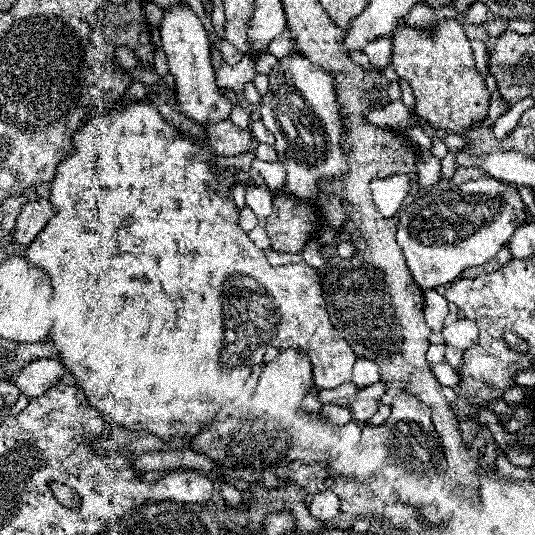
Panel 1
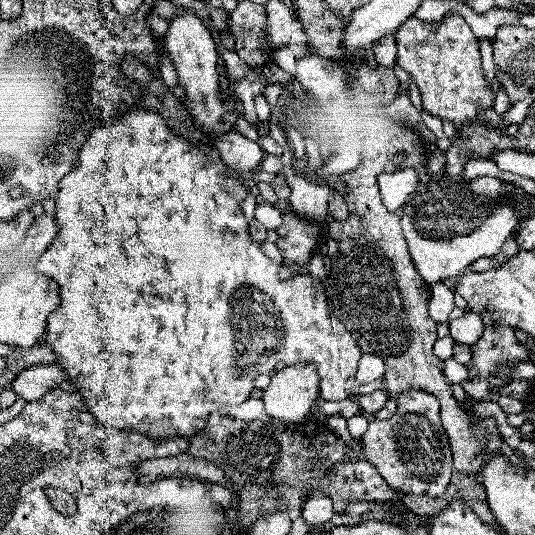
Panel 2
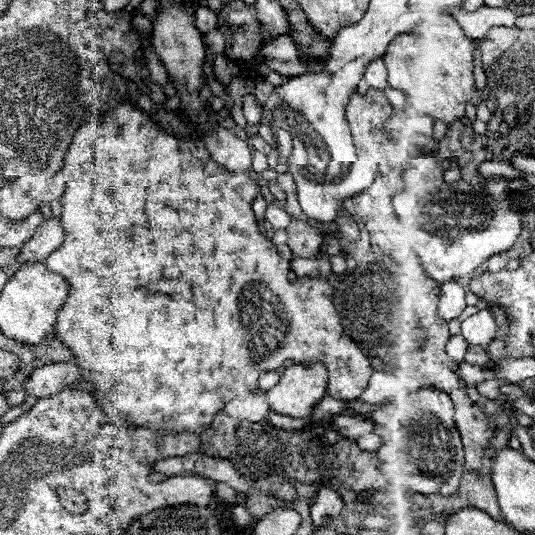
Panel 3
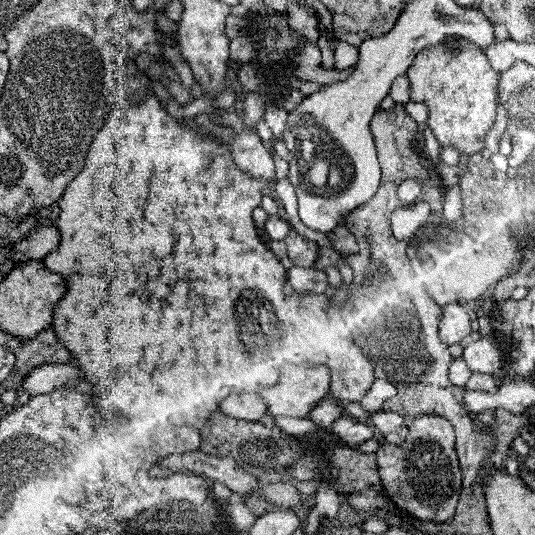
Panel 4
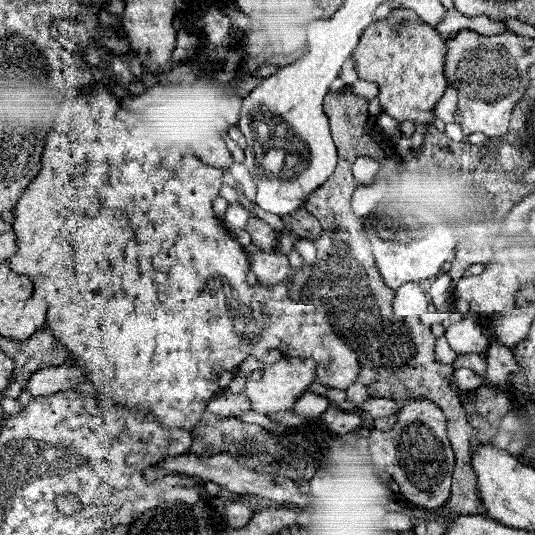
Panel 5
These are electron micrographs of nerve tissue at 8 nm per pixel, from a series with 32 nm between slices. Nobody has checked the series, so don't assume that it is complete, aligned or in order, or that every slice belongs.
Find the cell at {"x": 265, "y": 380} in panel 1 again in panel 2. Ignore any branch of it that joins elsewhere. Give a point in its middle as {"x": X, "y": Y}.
{"x": 293, "y": 389}

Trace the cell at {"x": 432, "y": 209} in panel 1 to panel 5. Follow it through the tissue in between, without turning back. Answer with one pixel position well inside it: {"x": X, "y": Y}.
{"x": 411, "y": 243}

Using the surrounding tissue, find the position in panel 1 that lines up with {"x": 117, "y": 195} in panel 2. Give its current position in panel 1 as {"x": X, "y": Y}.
{"x": 109, "y": 182}

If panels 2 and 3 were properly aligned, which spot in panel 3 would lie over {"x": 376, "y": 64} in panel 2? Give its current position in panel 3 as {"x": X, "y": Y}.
{"x": 366, "y": 82}

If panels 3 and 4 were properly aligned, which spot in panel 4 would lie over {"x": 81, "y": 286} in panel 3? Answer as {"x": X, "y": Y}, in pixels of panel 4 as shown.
{"x": 77, "y": 287}

